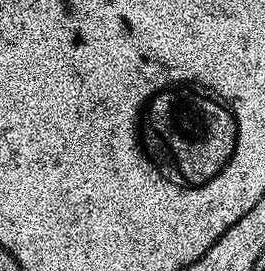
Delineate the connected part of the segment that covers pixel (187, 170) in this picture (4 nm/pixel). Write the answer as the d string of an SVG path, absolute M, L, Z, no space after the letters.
M187 87L162 89L151 98L145 113L148 118L151 116L152 127L171 148L175 165L179 168L178 176L184 182L202 185L204 181L213 179L213 175L217 175L233 155L237 139L235 115L222 101L206 92L192 91Z

